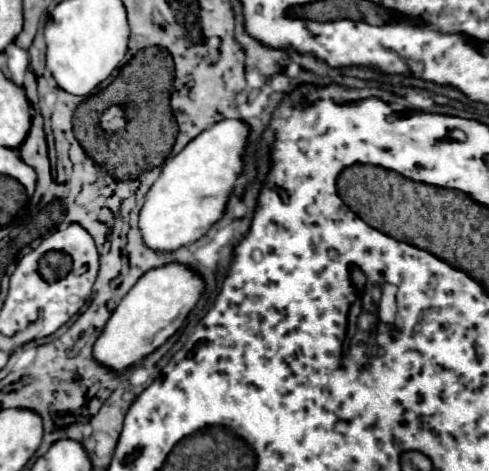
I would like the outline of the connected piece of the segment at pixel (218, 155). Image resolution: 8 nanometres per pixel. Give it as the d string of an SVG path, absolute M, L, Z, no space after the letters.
M221 120L165 162L161 176L151 186L139 214L139 228L149 248L165 252L193 244L223 218L231 186L235 186L239 174L245 170L249 132L251 126L243 120Z

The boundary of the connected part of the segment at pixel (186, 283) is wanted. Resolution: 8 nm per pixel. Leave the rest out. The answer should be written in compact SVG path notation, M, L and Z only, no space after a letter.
M169 262L167 266L147 270L147 274L139 278L139 282L115 308L103 334L93 346L93 356L101 364L119 372L141 362L181 328L187 314L201 300L203 290L205 280L191 266L179 266L179 262Z

